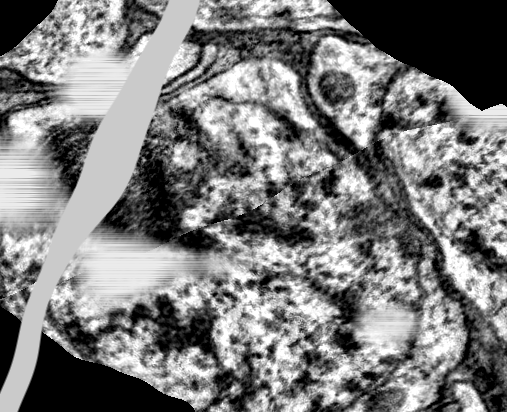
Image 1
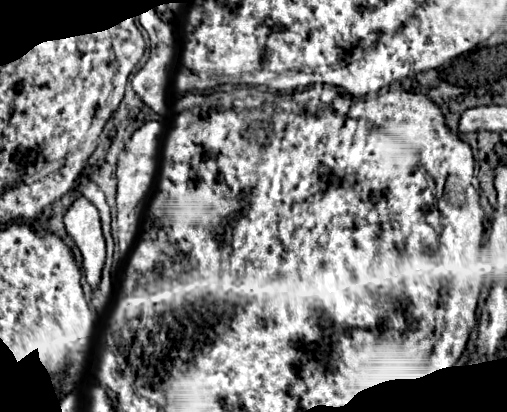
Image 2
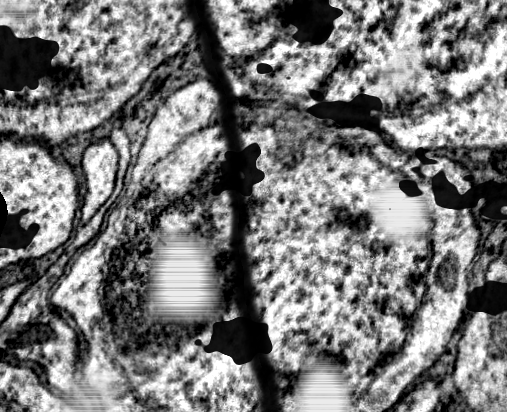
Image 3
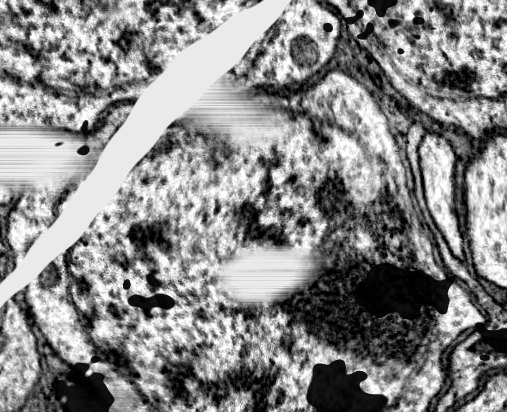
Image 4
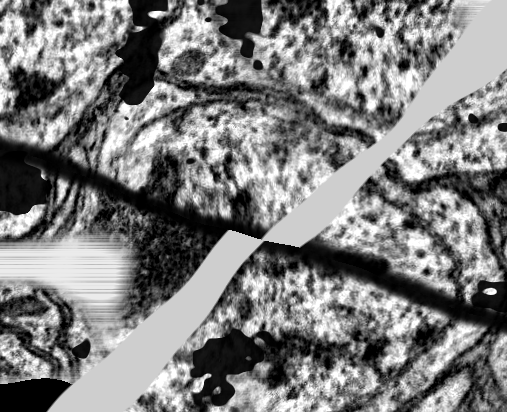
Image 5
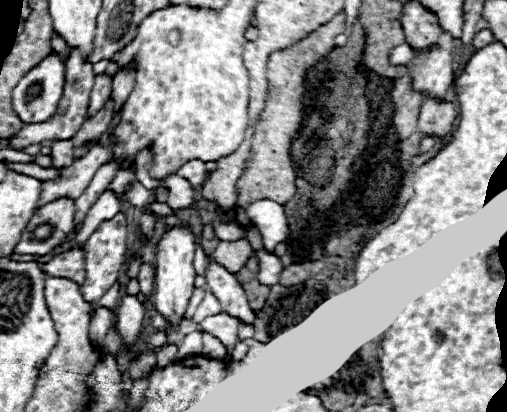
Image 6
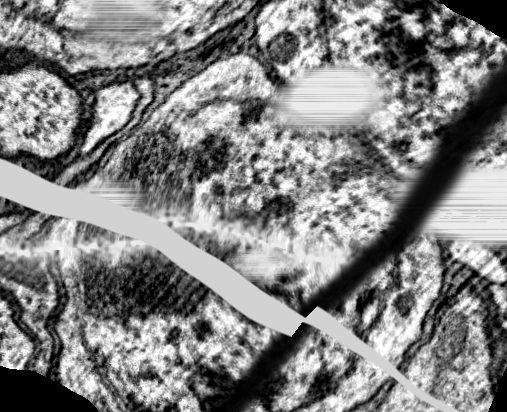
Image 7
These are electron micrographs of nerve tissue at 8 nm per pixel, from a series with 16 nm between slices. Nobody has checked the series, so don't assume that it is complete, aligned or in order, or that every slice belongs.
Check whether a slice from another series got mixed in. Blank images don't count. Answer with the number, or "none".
6

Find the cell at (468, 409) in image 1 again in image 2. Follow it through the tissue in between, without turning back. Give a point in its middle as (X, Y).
(500, 119)

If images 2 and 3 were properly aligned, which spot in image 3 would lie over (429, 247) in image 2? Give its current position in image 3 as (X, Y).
(405, 314)

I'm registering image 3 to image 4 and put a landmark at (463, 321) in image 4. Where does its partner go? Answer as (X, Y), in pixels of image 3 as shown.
(73, 299)

